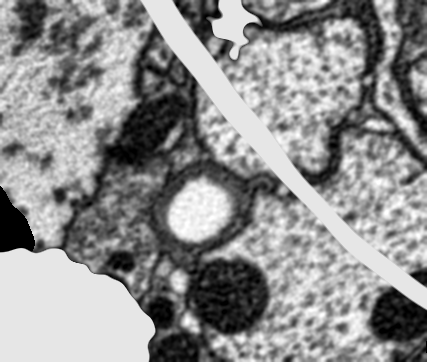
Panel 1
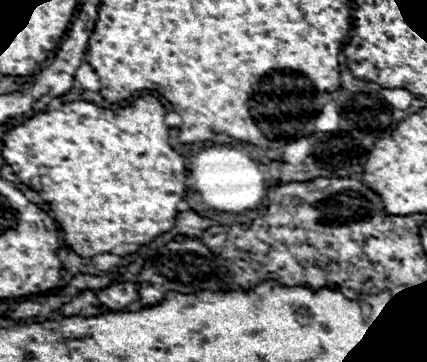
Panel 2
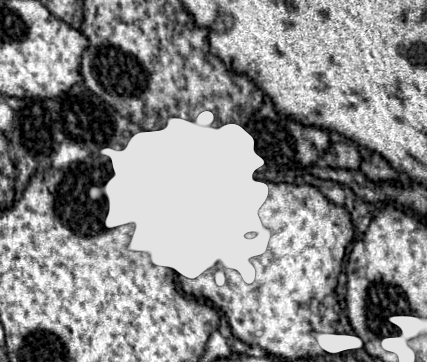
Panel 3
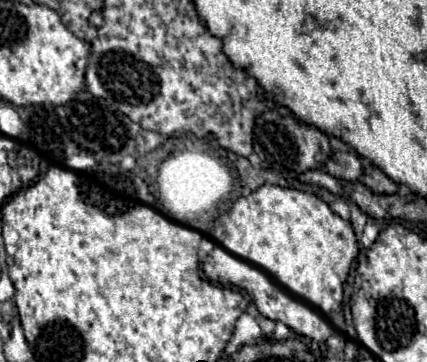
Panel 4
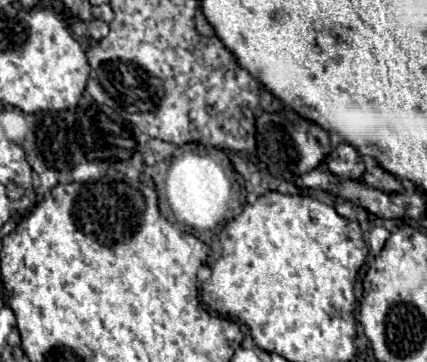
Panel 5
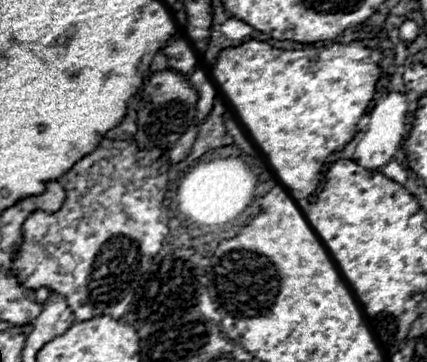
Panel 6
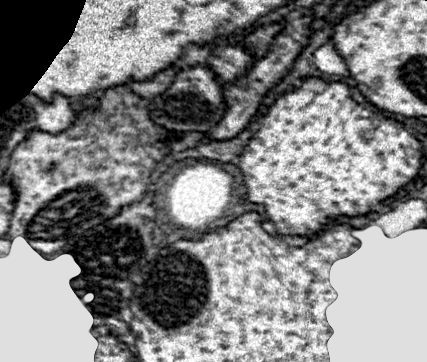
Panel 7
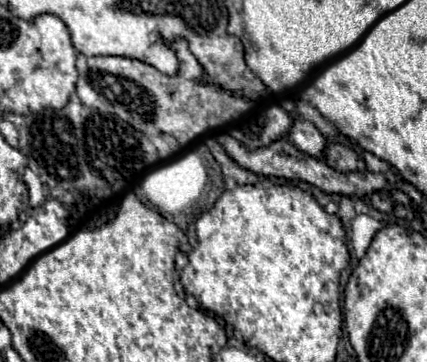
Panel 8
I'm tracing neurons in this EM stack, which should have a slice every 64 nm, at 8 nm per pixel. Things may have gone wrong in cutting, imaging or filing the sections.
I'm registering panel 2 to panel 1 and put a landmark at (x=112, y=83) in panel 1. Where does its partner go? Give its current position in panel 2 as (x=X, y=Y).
(x=164, y=324)

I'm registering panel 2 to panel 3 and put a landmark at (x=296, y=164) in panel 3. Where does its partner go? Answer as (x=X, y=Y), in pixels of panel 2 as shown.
(x=156, y=260)

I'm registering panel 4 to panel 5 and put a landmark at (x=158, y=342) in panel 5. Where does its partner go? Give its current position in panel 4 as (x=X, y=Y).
(x=158, y=316)

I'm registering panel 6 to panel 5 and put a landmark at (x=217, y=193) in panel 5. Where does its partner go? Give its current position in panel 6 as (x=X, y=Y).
(x=220, y=175)

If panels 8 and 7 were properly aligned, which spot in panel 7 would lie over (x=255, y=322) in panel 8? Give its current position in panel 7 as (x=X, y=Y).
(x=349, y=197)

